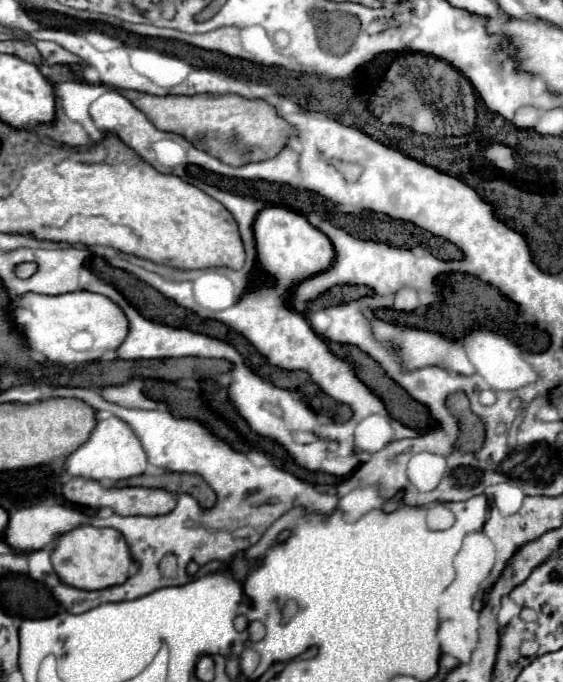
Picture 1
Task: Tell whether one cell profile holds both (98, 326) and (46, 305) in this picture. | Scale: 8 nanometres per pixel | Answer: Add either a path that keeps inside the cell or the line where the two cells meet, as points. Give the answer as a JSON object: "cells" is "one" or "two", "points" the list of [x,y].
{"cells":"one","points":[[93,325]]}

